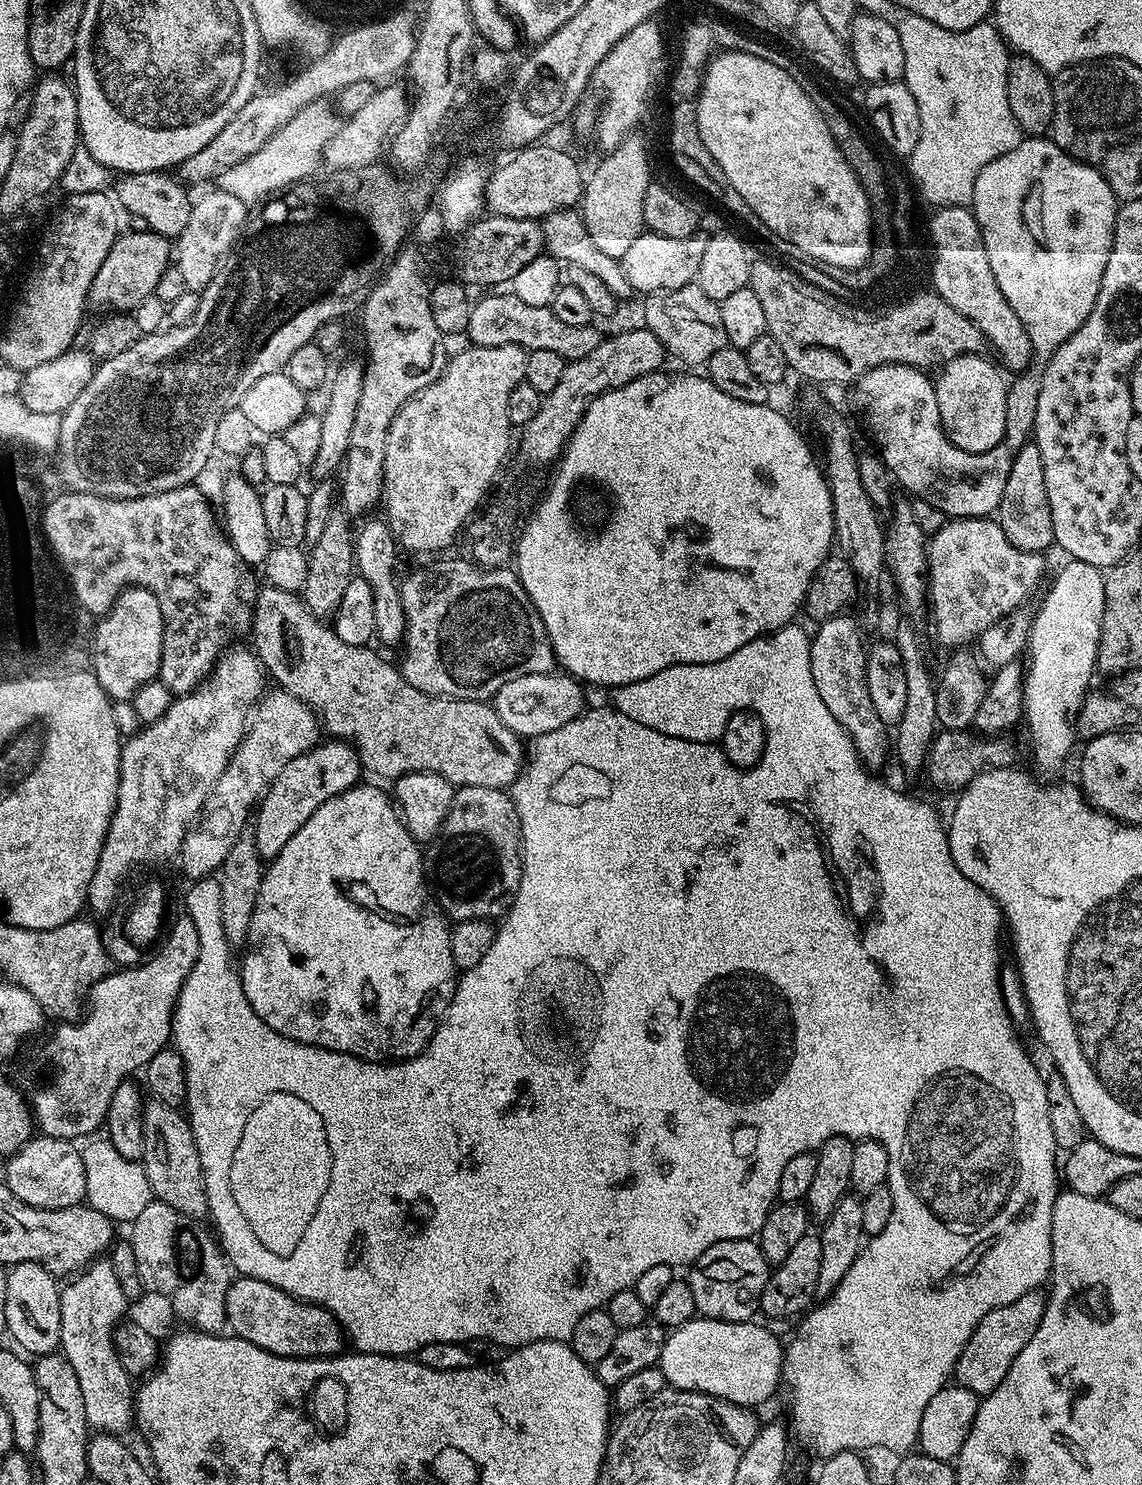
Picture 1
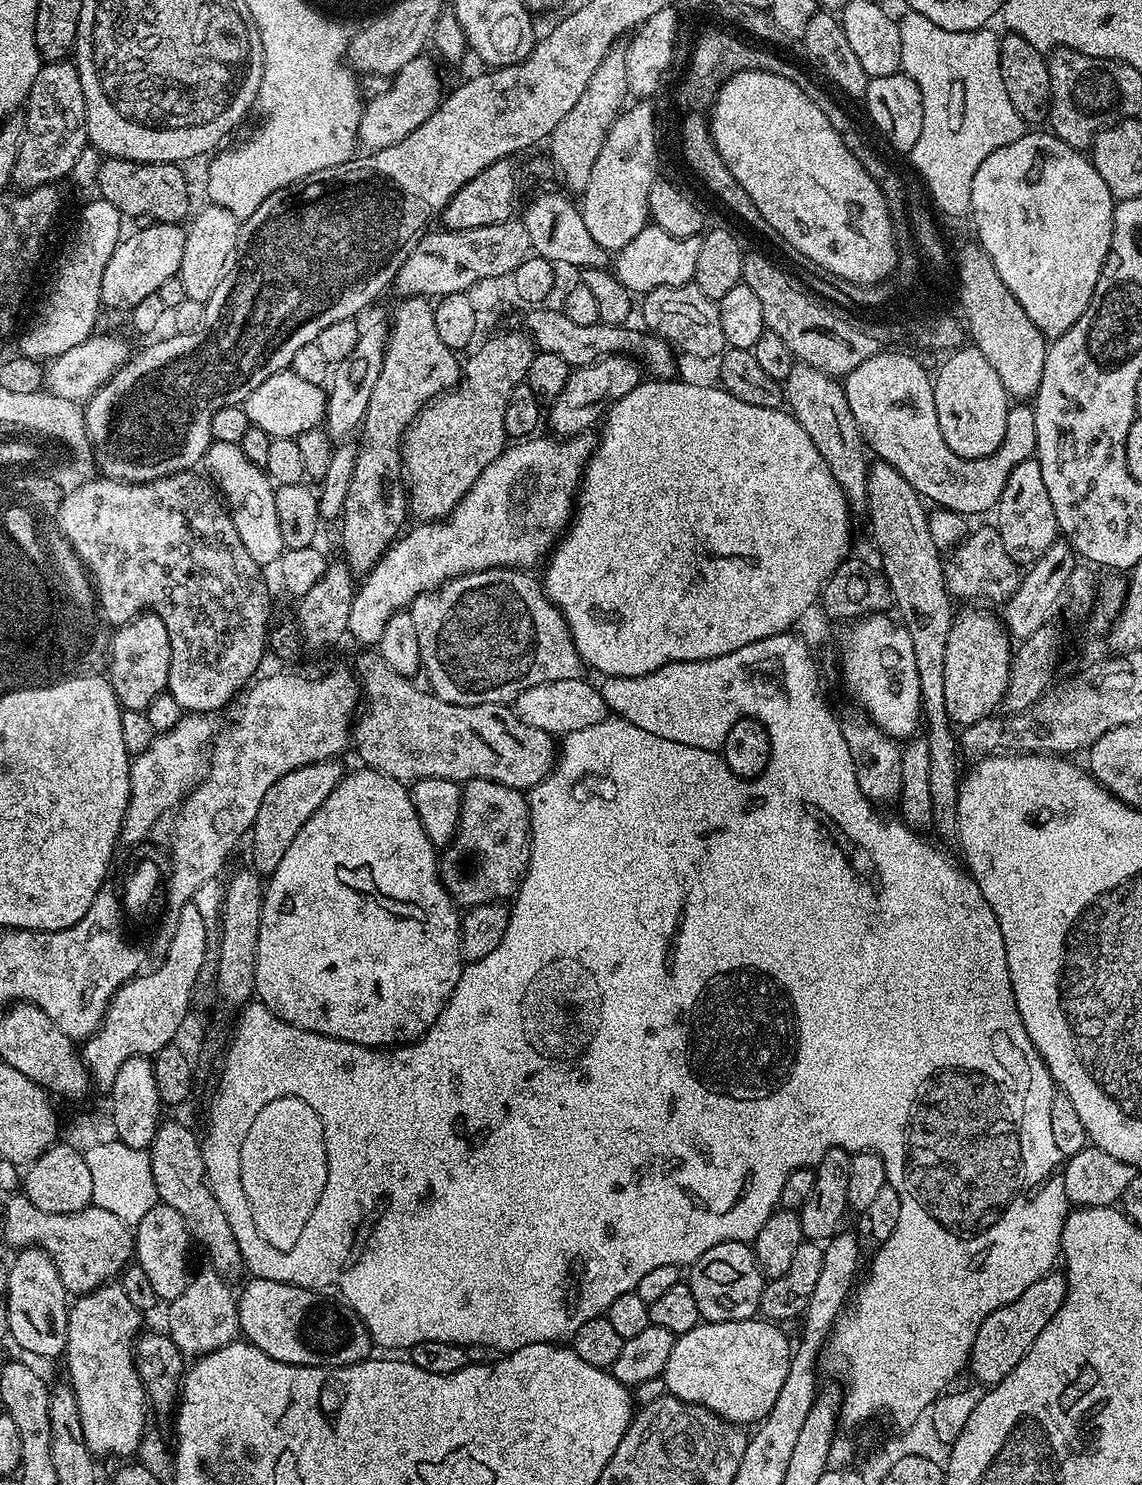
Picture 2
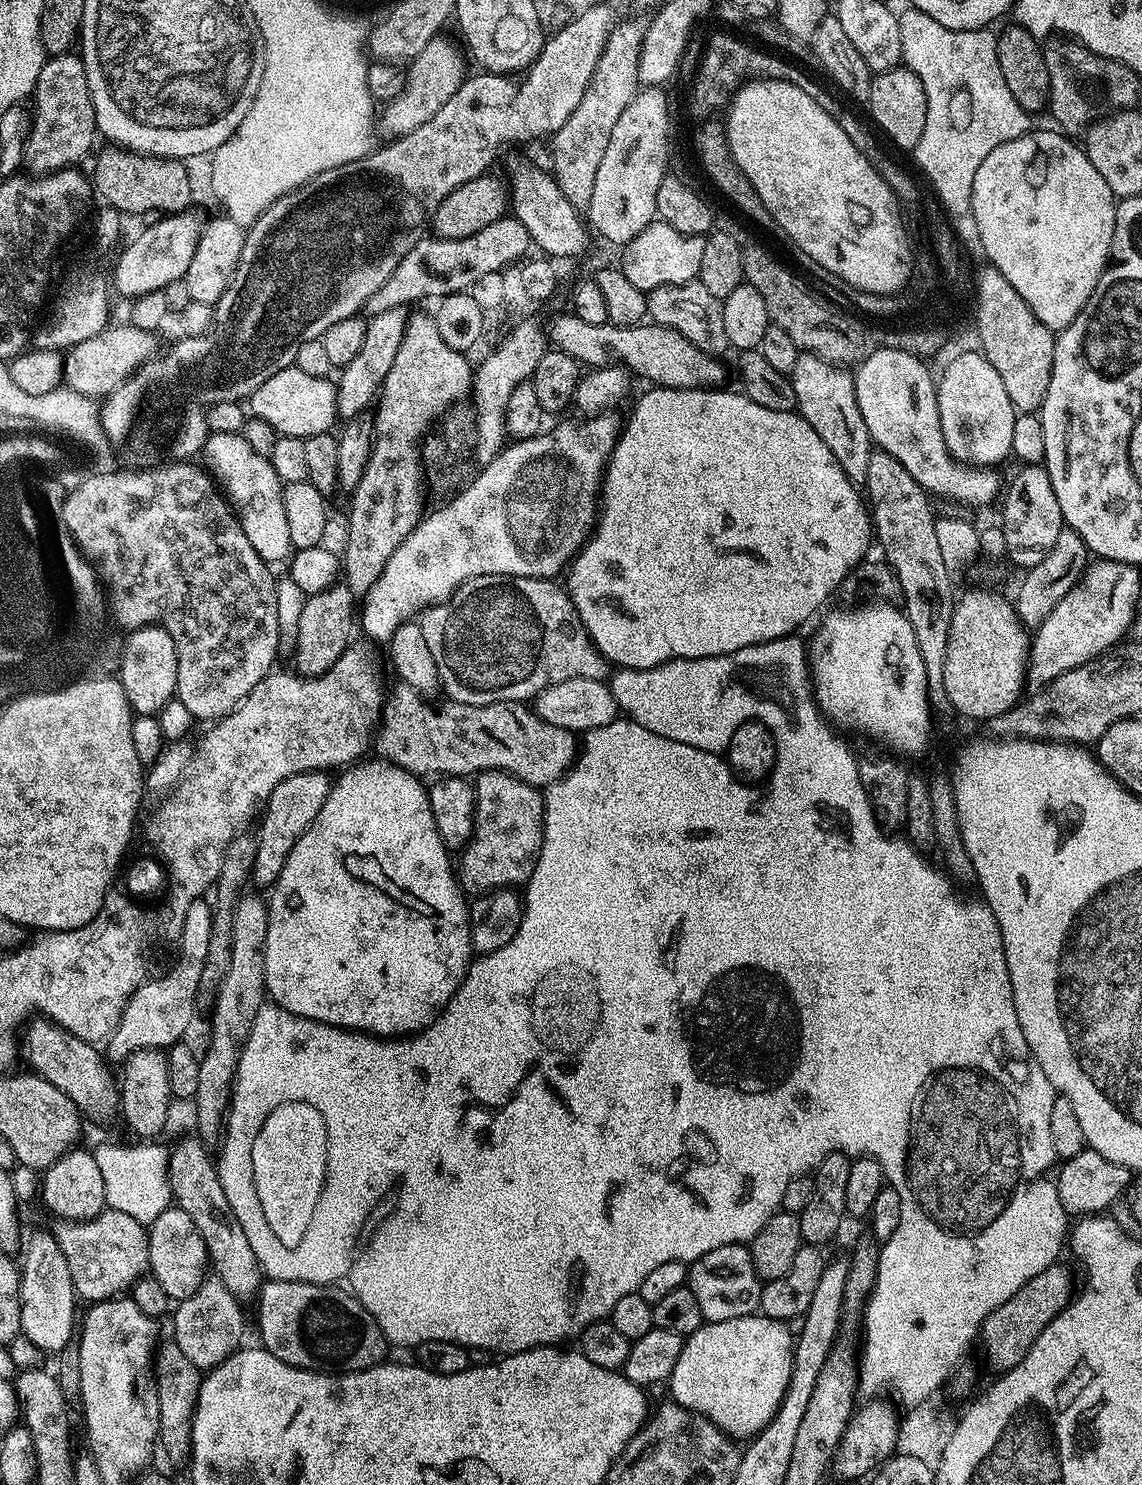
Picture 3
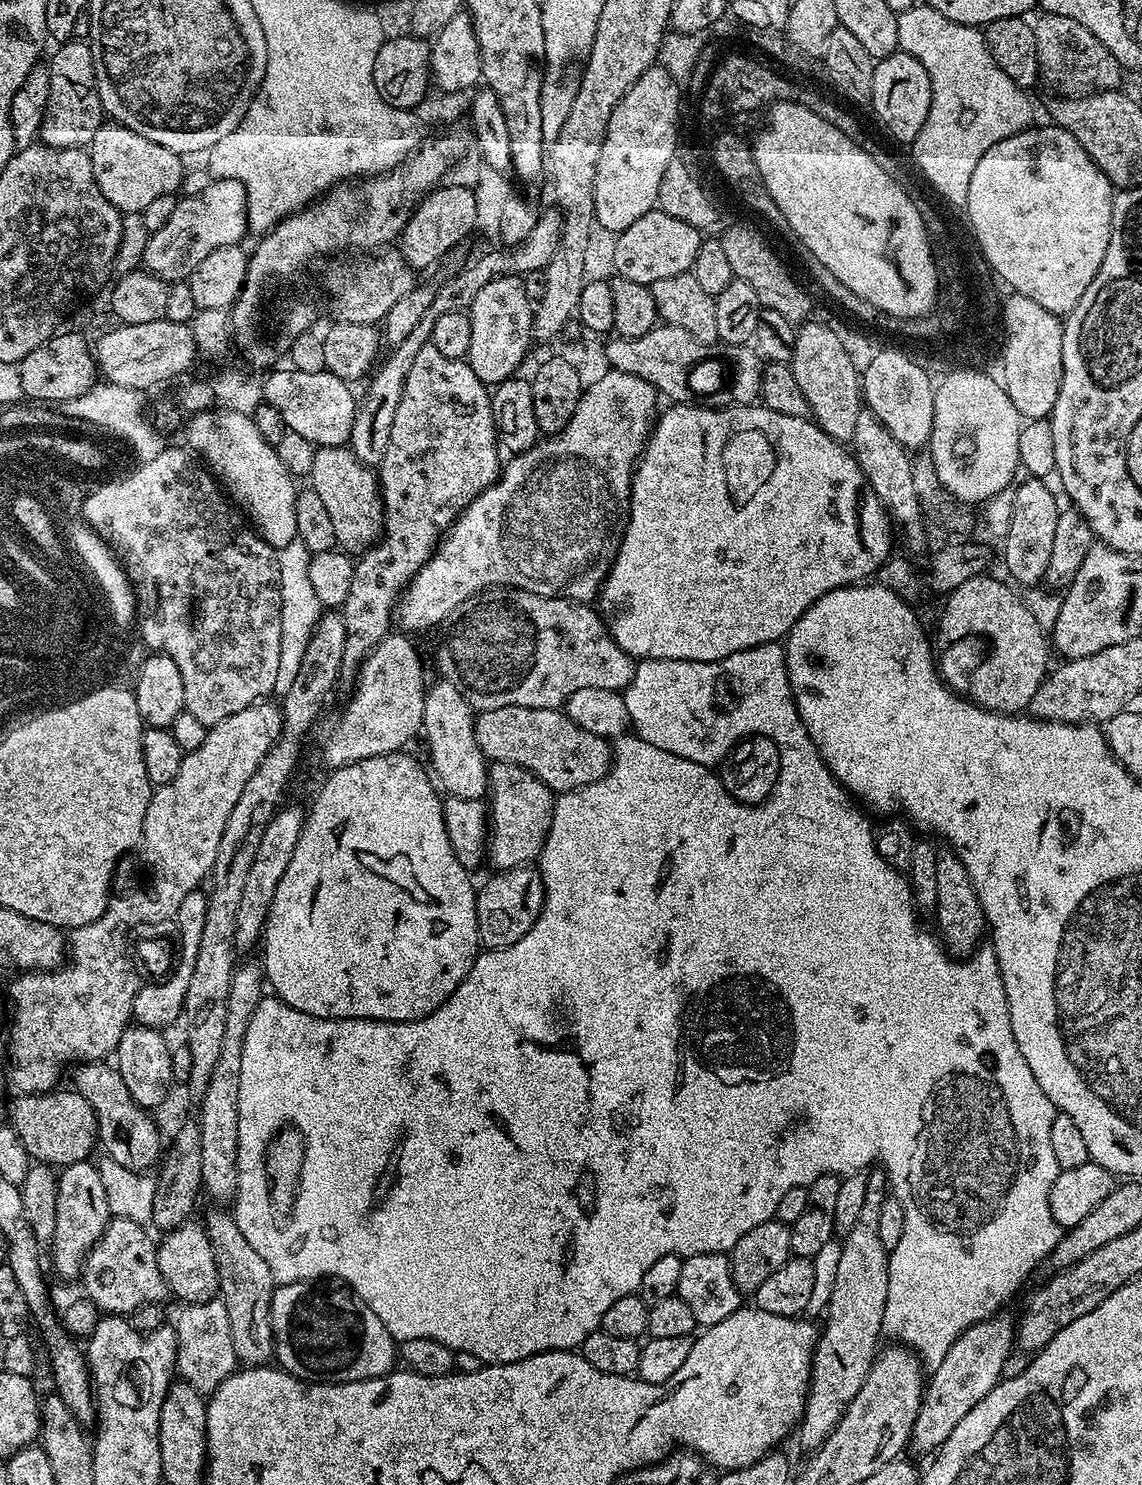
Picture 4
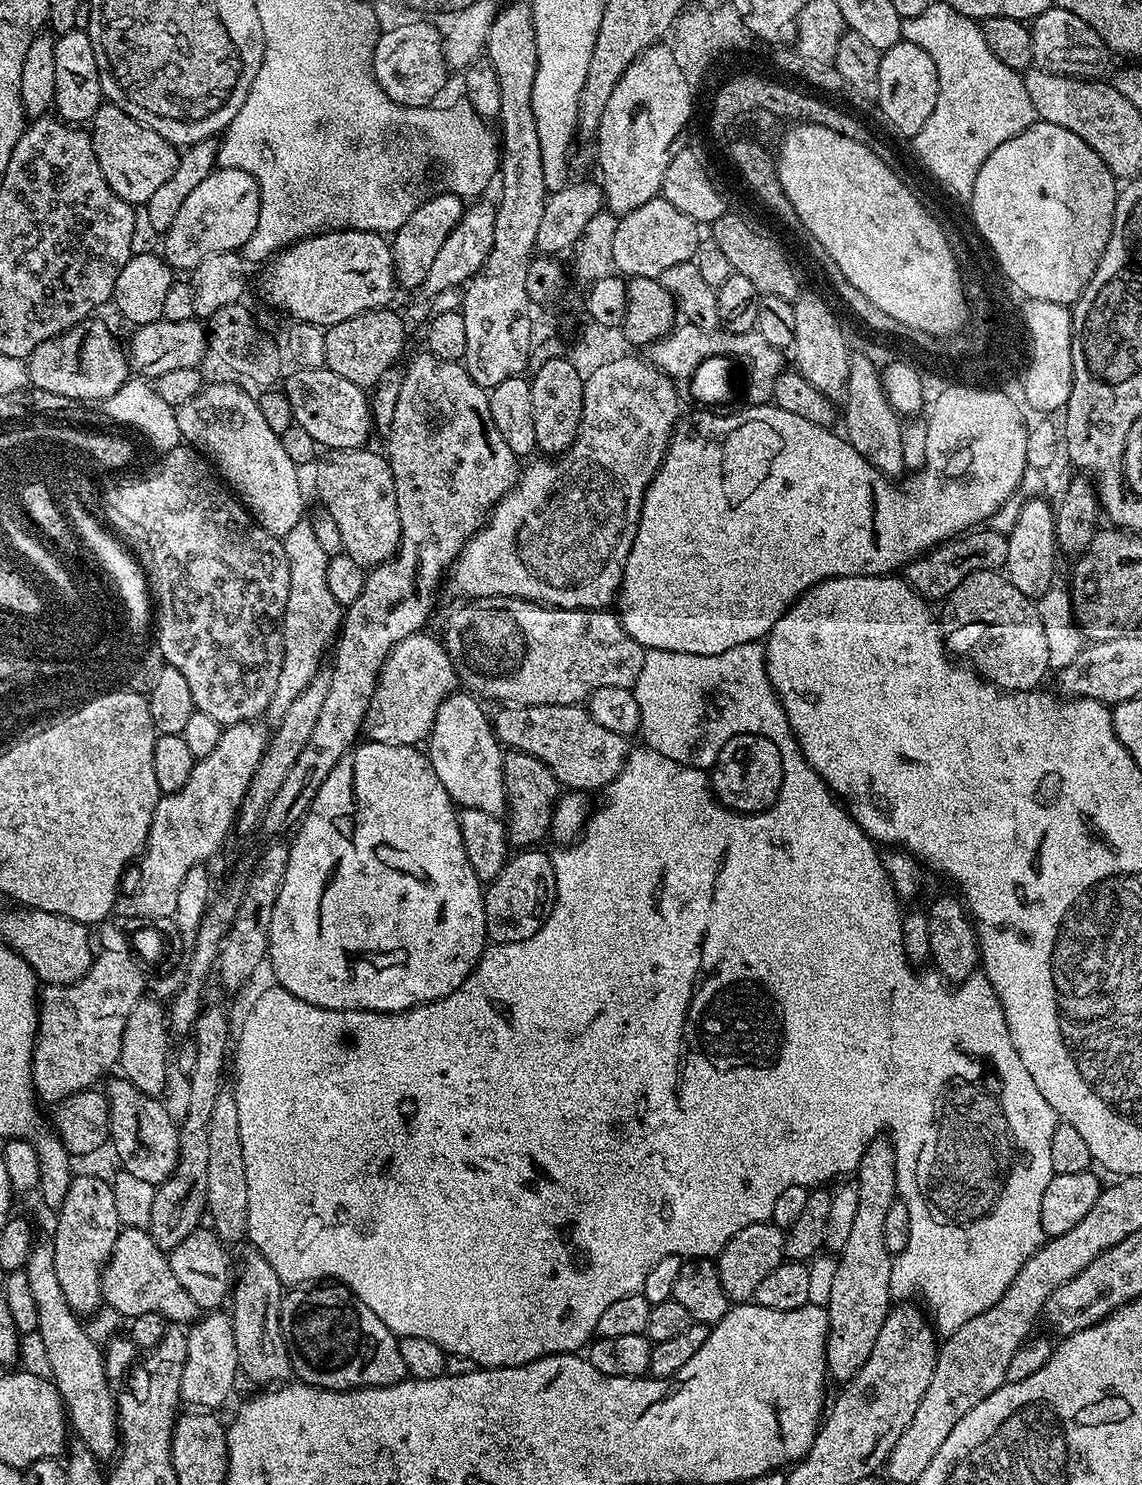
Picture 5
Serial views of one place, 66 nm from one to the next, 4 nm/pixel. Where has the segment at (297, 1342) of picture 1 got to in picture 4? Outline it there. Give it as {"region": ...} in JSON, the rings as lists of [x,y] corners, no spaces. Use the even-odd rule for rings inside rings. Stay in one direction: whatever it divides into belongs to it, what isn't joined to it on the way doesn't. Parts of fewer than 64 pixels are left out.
{"region":[[[299,1280],[293,1284],[276,1287],[270,1302],[272,1323],[272,1347],[274,1360],[279,1367],[299,1380],[322,1384],[345,1384],[387,1376],[398,1364],[398,1344],[382,1326],[382,1318],[362,1302],[347,1286],[327,1288],[327,1283],[314,1280]]]}

